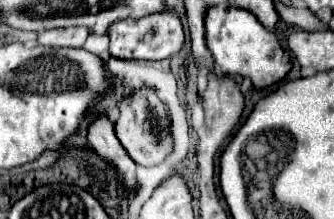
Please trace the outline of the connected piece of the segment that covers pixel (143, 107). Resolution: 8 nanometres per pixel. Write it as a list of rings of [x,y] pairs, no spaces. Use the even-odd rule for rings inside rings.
[[[153,86],[135,88],[129,96],[119,102],[119,118],[115,122],[117,138],[121,140],[127,154],[133,162],[141,166],[157,166],[161,164],[173,150],[173,136],[169,132],[169,118],[165,112],[165,104],[155,94]]]

